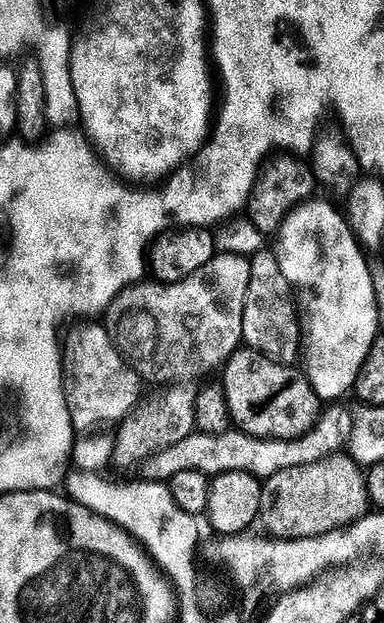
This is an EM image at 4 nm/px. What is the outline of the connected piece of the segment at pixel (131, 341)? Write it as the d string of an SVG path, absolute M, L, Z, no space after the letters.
M217 253L206 265L177 283L141 281L125 287L110 304L102 323L124 362L149 384L170 385L202 375L227 360L230 352L241 350L243 337L243 307L250 280L250 263L243 255Z

